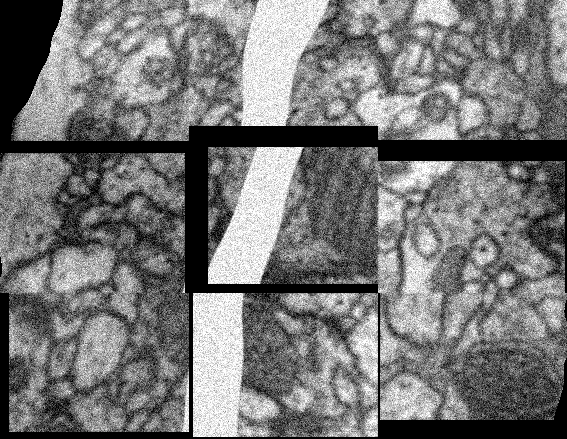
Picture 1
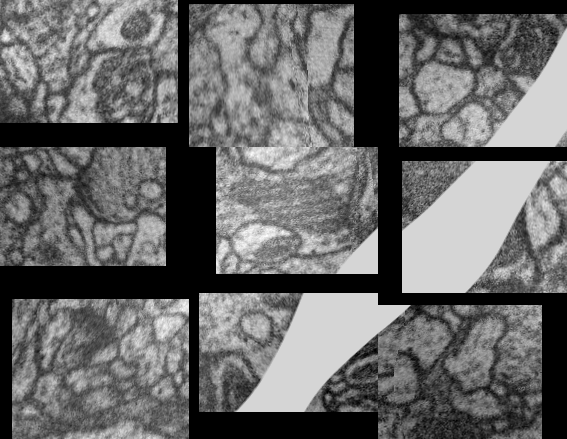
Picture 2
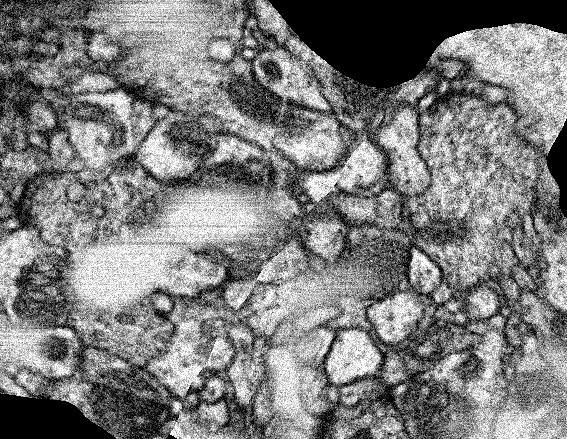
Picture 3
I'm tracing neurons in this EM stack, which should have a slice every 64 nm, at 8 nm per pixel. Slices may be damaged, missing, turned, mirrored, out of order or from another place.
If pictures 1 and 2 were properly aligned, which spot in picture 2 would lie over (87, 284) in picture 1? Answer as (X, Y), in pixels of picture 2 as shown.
(330, 54)

